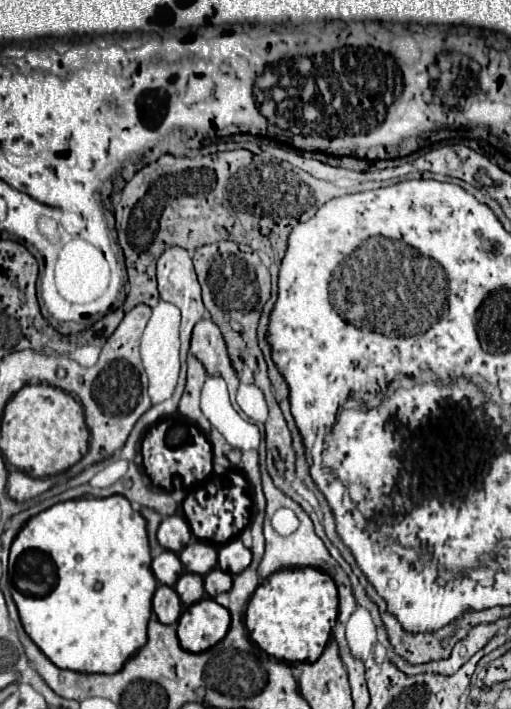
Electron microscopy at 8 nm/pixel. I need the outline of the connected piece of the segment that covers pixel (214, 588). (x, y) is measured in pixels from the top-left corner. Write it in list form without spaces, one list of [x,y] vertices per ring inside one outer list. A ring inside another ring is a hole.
[[[215,568],[215,570],[211,570],[205,578],[205,592],[211,596],[211,598],[215,598],[217,594],[221,594],[221,592],[227,592],[229,588],[231,588],[231,574],[227,574],[227,572],[223,572],[223,570],[219,570],[219,568]]]

